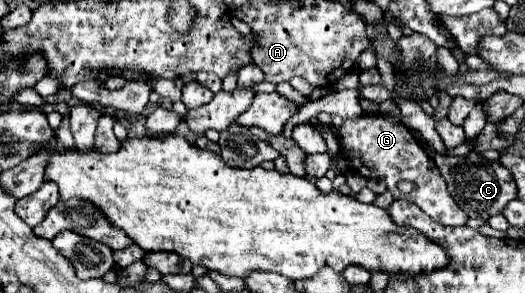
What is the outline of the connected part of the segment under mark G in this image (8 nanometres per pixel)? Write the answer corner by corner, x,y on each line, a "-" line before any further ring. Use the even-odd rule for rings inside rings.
362,114
354,120
346,120
342,126
318,126
316,120
310,120
310,124
320,132
330,130
336,136
340,152
348,160
350,168
364,178
384,180
394,198
398,200
406,198
414,202
420,210
424,210
430,218
434,218
440,224
464,226
468,222
468,214
460,210
456,200
448,194
446,182
440,176
434,160
426,154
426,150
414,138
414,134
406,126
402,126
402,122
398,122
396,118
384,114
-
402,180
414,184
414,190
410,194
402,194
398,190
398,182

